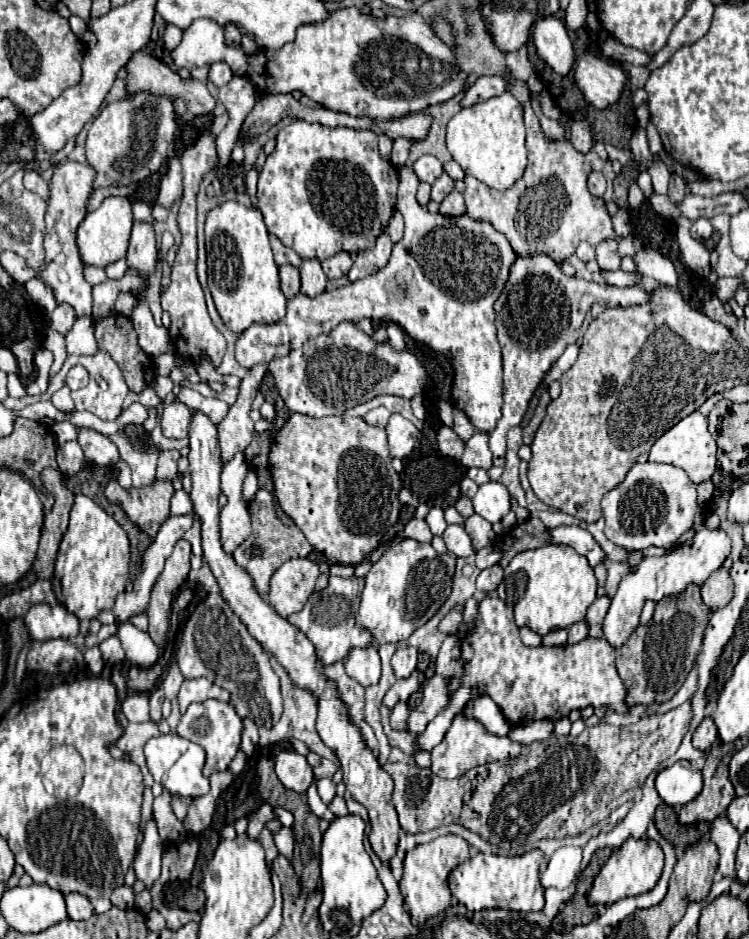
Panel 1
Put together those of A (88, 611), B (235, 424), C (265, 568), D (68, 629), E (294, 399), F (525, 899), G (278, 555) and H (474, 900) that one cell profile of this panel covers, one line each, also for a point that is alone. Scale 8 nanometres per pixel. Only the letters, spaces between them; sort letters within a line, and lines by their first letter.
A
B
C G
D
E
F H

